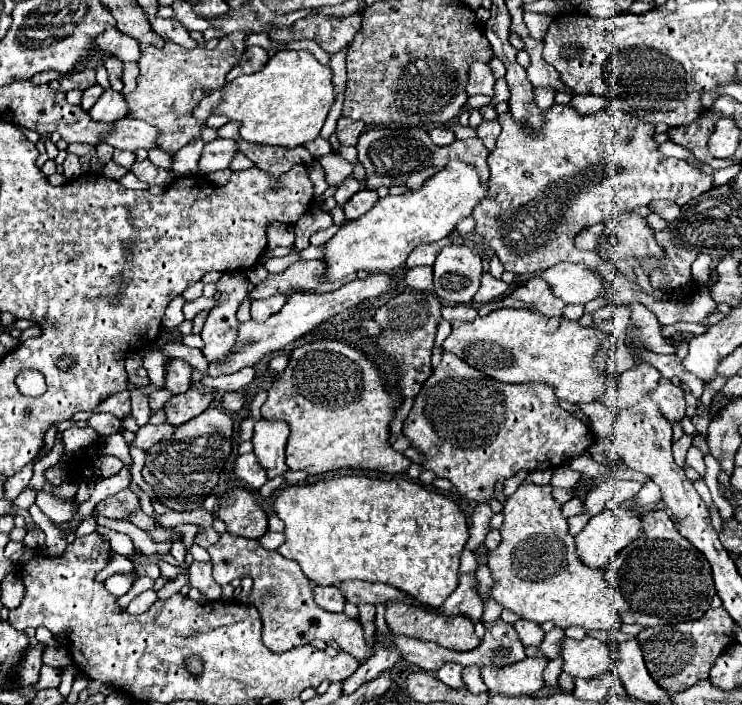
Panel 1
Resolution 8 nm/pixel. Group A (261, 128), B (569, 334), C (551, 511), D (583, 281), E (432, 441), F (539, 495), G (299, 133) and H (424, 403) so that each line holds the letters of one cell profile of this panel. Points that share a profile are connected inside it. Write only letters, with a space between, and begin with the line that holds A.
A G
B
C F
D
E H

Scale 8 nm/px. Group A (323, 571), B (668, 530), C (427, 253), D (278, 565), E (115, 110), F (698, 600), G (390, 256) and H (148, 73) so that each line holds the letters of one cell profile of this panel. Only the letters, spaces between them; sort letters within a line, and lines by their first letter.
A
B F
C
D
E
G
H

